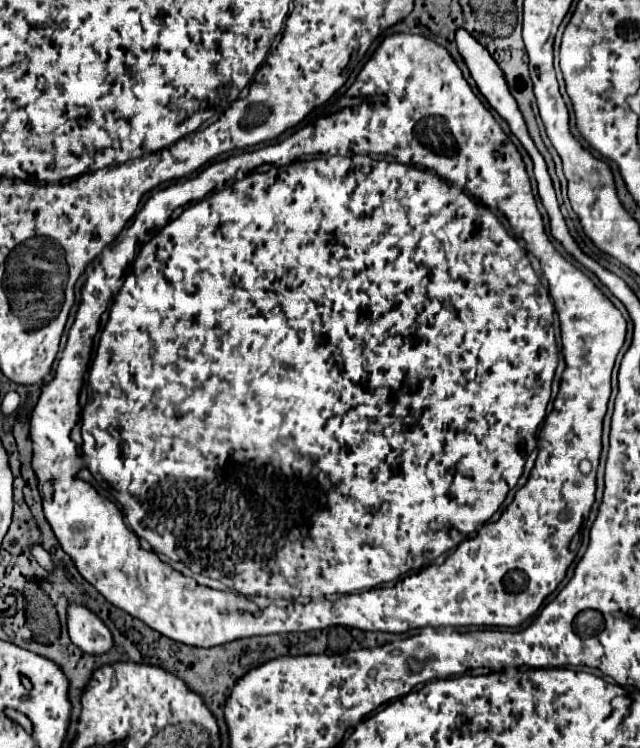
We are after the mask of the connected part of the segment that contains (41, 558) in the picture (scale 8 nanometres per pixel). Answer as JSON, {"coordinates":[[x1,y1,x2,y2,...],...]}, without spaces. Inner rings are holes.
{"coordinates":[[33,544,31,546,31,556,45,568,45,570,51,570,53,568,53,562,51,562,51,556,49,556,49,552,45,552,43,550,43,546,41,544]]}

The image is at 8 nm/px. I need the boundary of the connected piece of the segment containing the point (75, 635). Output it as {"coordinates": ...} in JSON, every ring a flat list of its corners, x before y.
{"coordinates":[[71,604,69,606,69,636,75,646,79,646,83,652,99,656,113,648,113,636,105,628,105,624,87,608]]}

